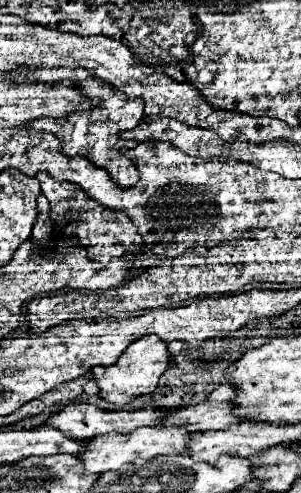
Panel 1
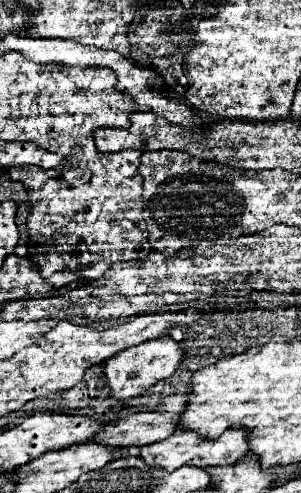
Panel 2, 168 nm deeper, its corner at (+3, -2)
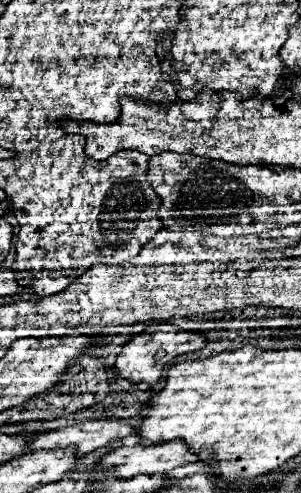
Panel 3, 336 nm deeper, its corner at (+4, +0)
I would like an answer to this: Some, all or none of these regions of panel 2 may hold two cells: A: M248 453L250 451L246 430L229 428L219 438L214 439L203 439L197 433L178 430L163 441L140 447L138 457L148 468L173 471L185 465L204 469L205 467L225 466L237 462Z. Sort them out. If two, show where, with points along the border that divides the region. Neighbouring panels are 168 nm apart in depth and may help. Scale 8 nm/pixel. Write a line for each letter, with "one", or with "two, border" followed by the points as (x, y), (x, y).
A: one

